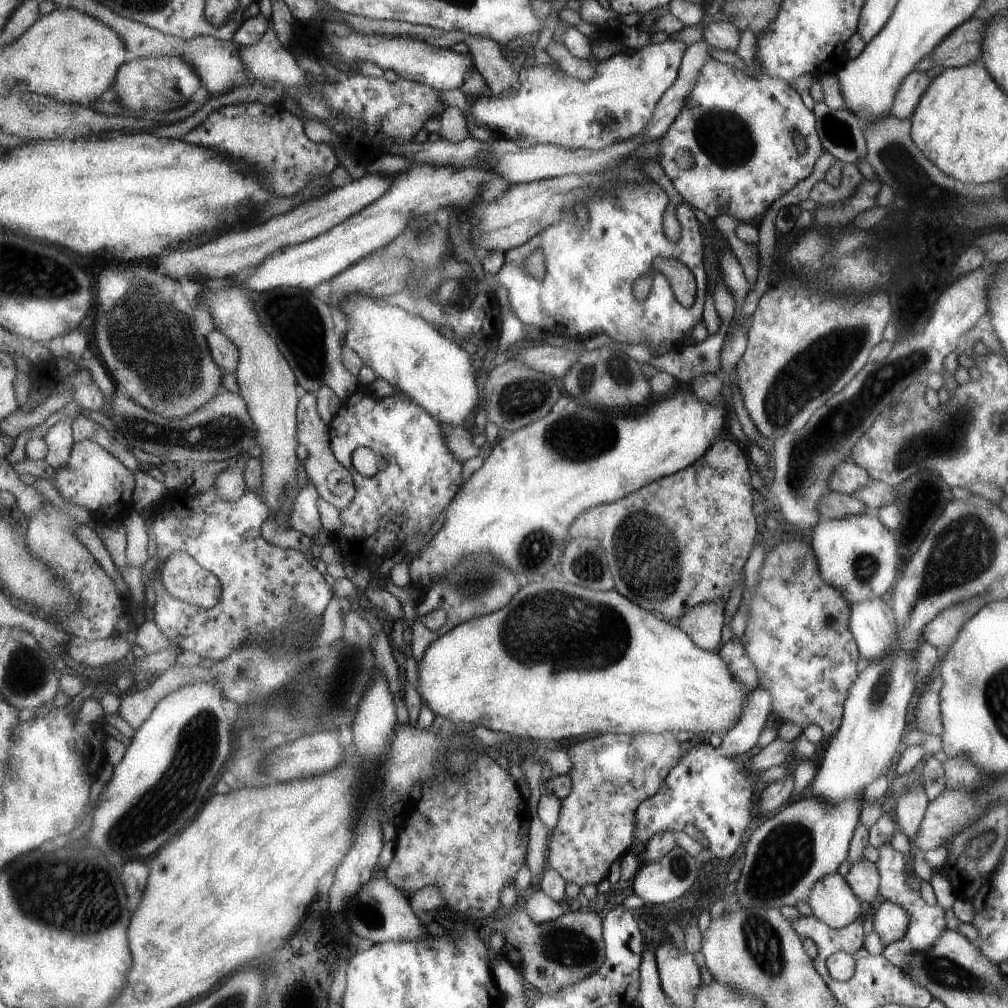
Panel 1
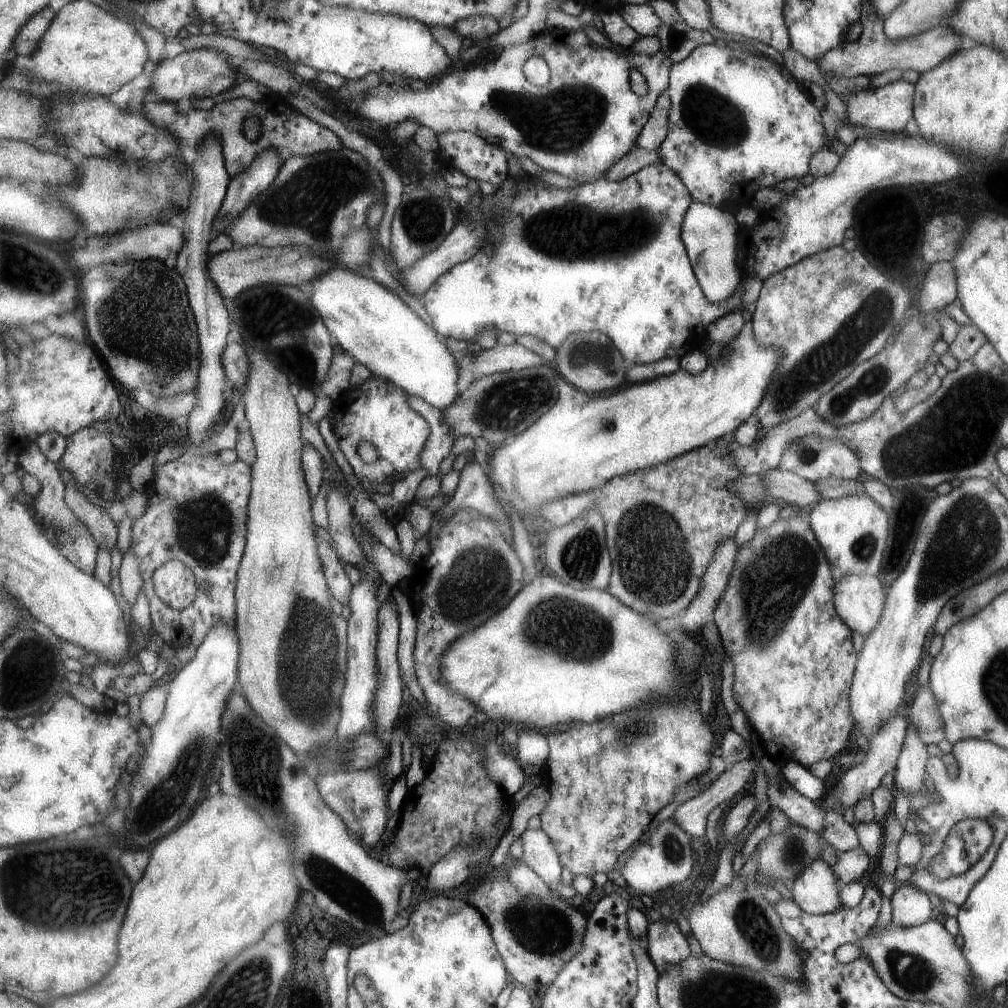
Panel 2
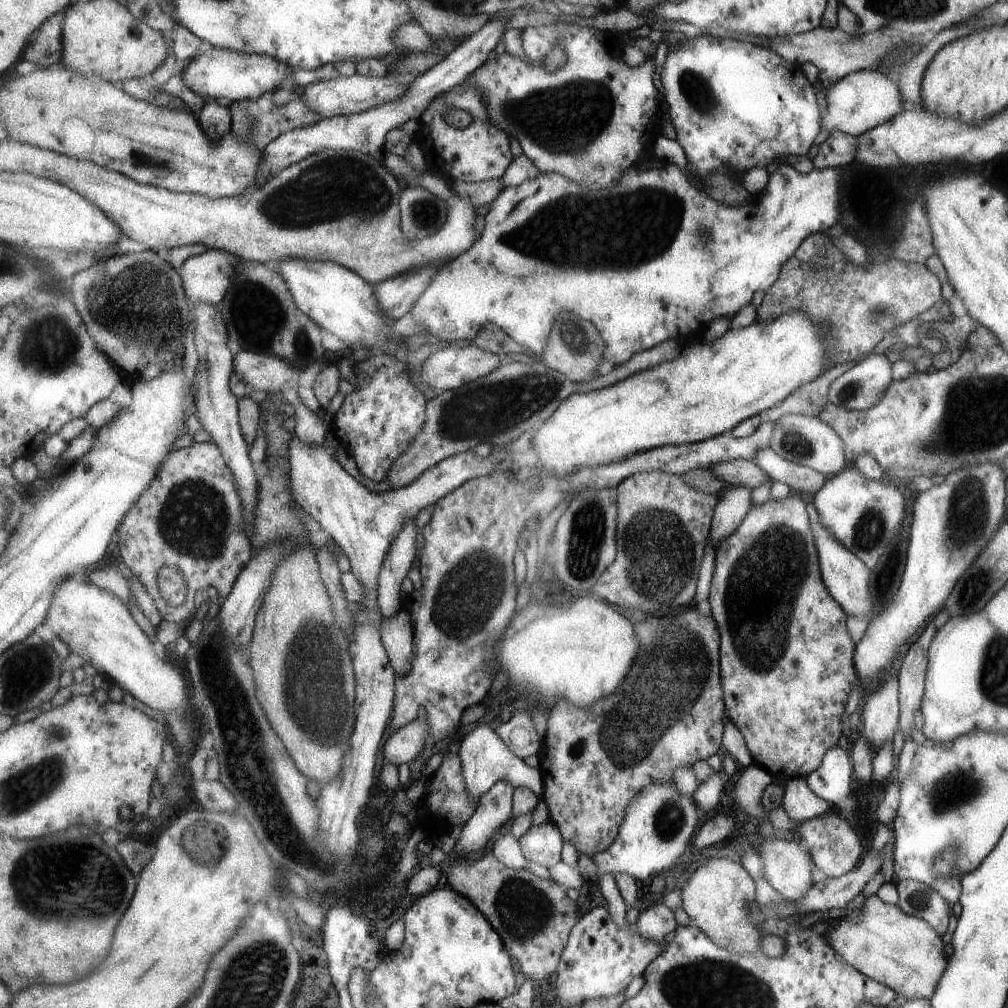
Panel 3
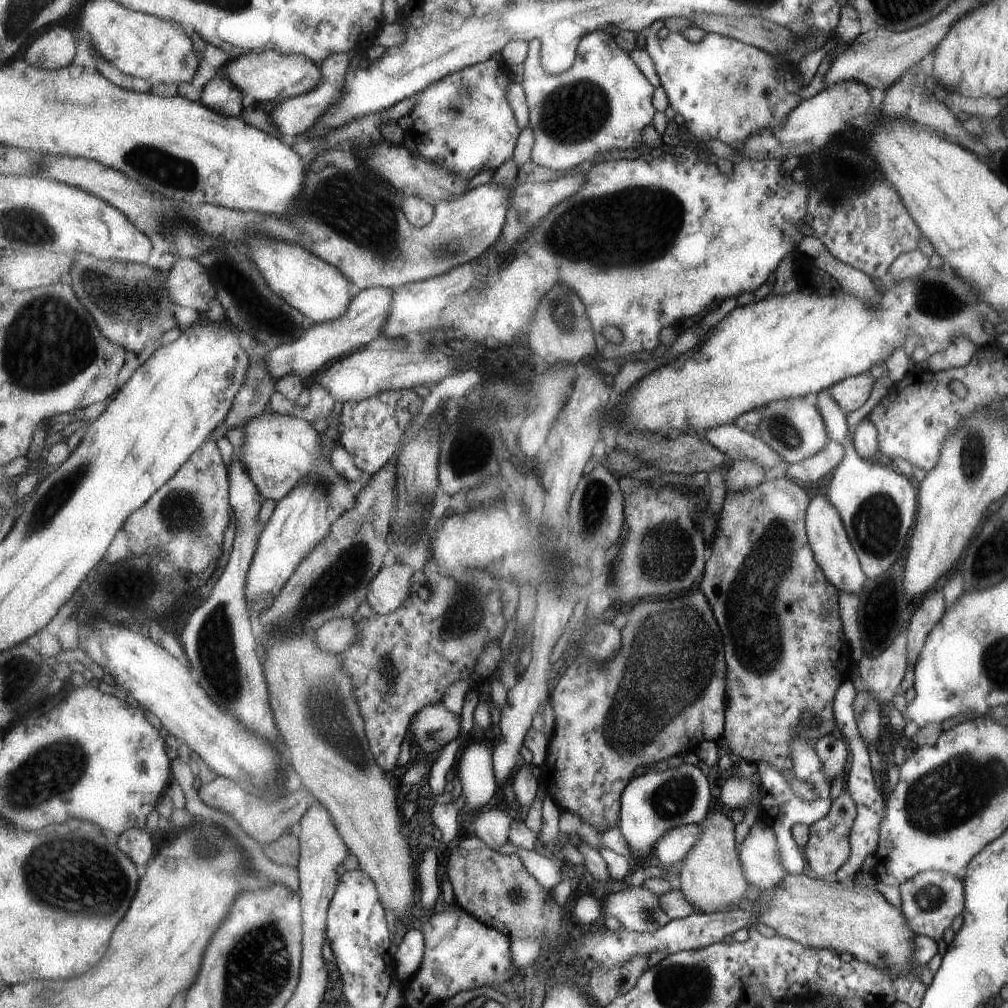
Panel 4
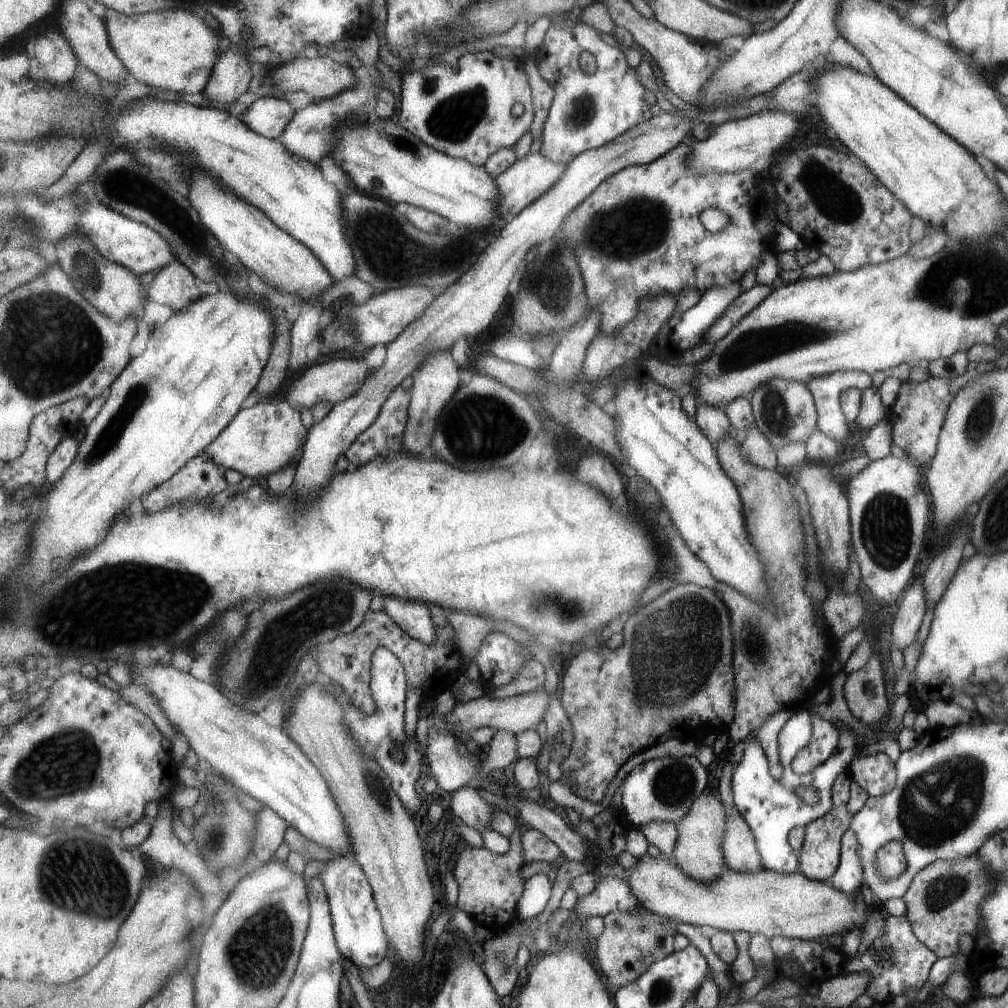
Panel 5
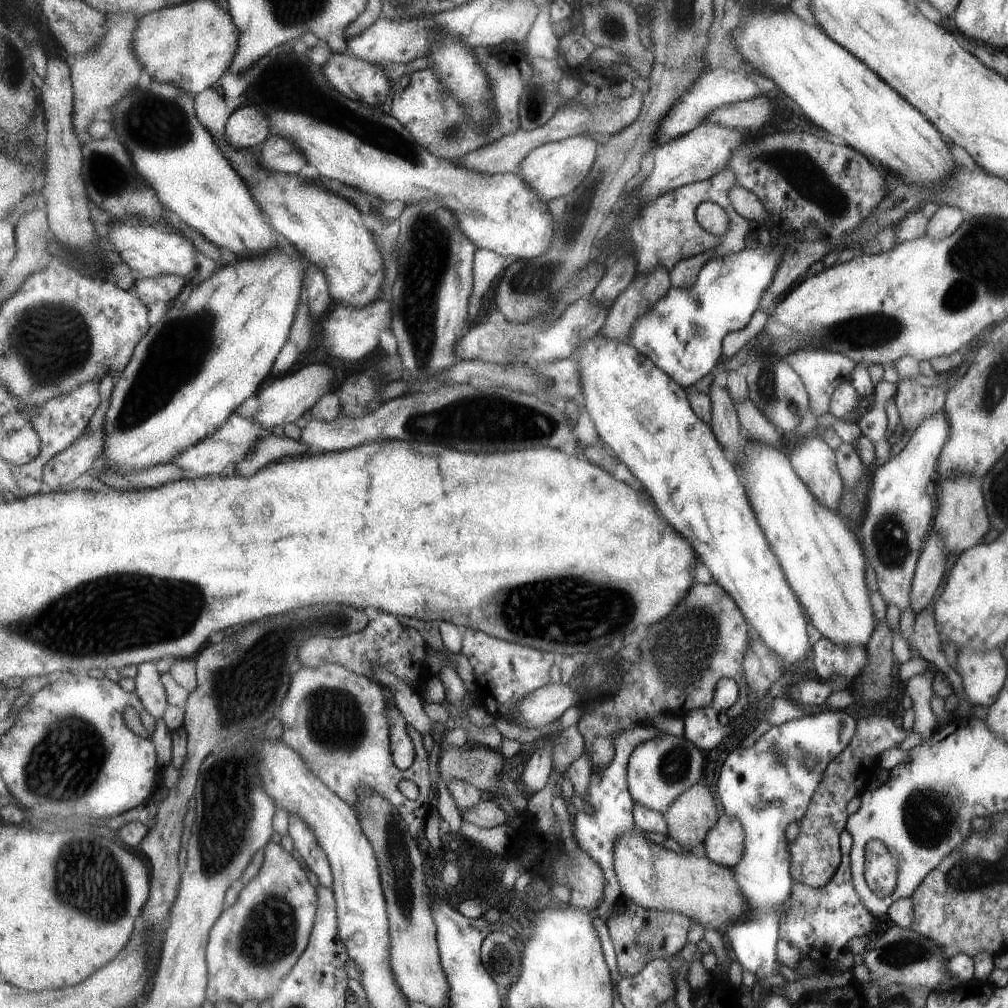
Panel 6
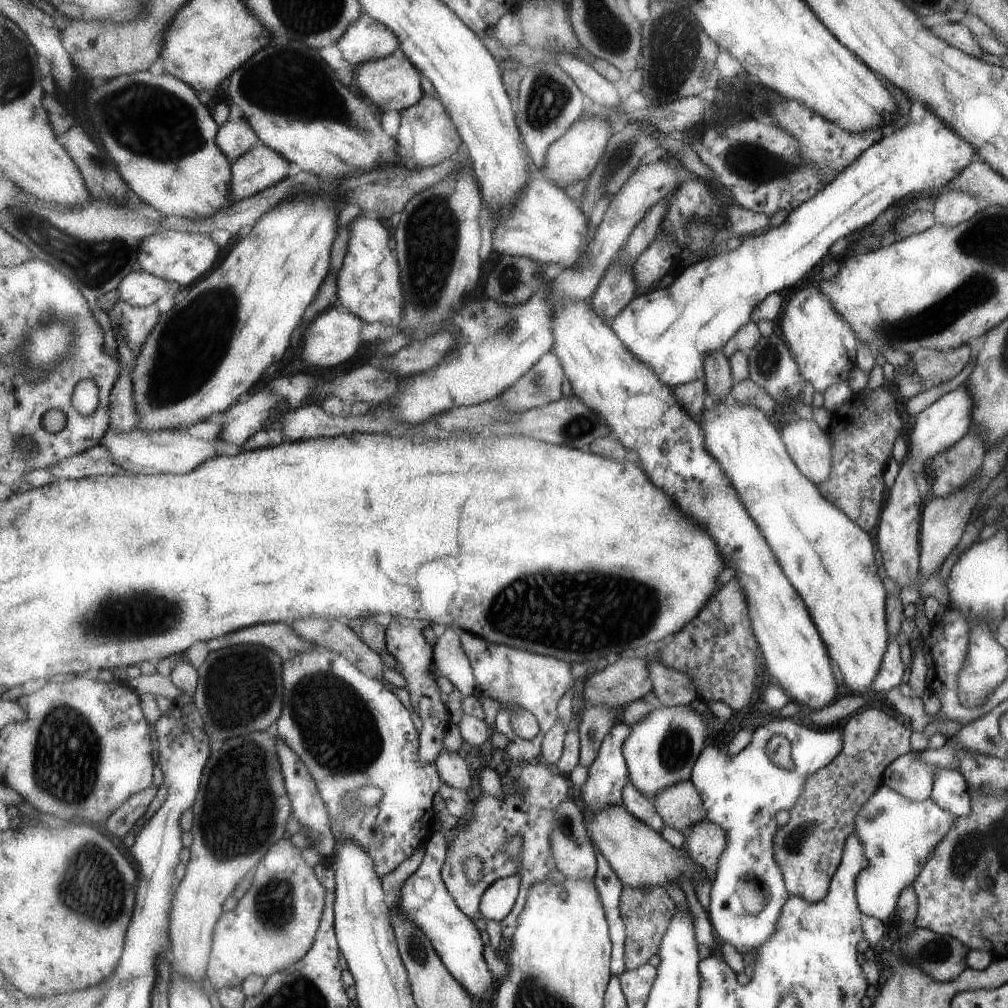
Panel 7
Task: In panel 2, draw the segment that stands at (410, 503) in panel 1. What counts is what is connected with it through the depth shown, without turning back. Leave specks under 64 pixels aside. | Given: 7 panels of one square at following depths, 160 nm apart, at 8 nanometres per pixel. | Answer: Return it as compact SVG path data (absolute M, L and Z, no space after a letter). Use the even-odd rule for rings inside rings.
M371 375L362 385L347 389L333 402L338 444L359 480L386 482L392 486L396 475L402 480L409 472L423 468L421 455L432 428L428 419L409 406L408 396L395 383ZM363 446L373 446L377 458L367 462L361 456Z

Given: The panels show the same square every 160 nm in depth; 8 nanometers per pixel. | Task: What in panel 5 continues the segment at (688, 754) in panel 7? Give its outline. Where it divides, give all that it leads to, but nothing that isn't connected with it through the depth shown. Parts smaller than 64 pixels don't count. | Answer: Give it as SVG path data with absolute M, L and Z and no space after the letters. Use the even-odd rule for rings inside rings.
M693 755L680 758L664 757L641 763L625 776L621 787L623 804L631 827L640 831L653 821L678 823L691 810L693 803L709 784L709 774Z

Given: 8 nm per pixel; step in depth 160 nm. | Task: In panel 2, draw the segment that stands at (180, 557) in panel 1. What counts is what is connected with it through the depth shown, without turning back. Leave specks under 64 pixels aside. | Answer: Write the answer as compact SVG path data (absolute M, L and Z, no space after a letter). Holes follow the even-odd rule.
M179 559L167 560L155 570L153 588L165 604L178 611L191 606L202 590L196 572Z

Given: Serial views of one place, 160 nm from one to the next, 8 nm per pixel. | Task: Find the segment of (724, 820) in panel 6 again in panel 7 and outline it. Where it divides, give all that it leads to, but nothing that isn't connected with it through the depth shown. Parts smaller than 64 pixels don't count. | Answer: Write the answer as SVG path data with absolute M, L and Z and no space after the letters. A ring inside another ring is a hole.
M713 821L699 823L687 832L685 850L689 856L704 870L709 884L716 879L721 855L728 845L726 830Z

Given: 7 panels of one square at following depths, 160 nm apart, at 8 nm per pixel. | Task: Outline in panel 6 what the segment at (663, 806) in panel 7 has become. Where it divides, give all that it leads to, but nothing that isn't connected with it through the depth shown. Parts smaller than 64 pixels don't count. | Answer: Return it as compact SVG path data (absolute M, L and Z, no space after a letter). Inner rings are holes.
M703 781L687 789L664 815L669 827L667 836L686 849L685 853L703 853L709 831L721 818L713 792Z

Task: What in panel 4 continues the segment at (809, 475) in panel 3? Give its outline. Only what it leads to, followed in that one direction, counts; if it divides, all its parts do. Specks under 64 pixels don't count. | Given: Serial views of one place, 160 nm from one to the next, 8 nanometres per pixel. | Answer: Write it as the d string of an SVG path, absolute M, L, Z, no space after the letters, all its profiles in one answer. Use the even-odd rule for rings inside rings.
M735 424L717 426L717 428L707 430L704 436L715 448L719 448L723 454L734 461L757 460L768 471L783 460L773 448L769 448L769 444L765 444L760 438L744 432Z

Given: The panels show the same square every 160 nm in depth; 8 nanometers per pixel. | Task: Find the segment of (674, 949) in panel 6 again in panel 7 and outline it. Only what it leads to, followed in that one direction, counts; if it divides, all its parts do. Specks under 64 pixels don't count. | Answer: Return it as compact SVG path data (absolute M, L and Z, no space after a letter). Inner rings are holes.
M626 886L620 909L627 927L625 964L627 970L635 970L649 962L651 956L660 954L663 937L667 934L670 922L678 907L675 900L669 896L665 886L652 889Z

